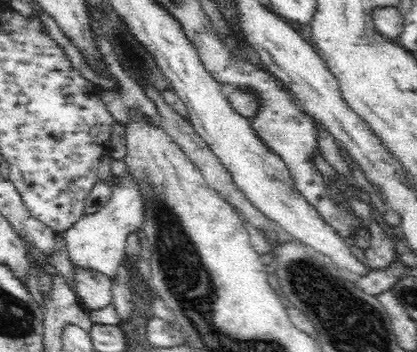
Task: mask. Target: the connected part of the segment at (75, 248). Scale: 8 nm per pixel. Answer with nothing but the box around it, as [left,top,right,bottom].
[61,175,145,277]

